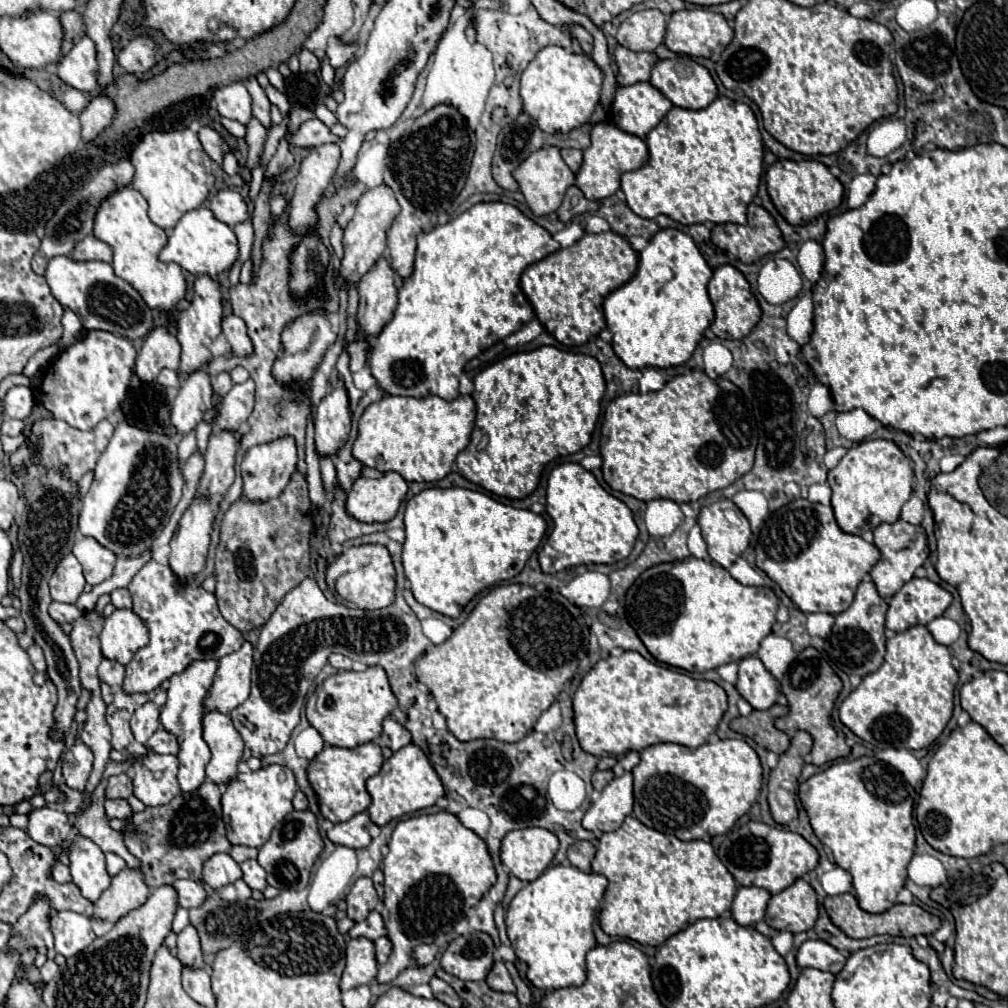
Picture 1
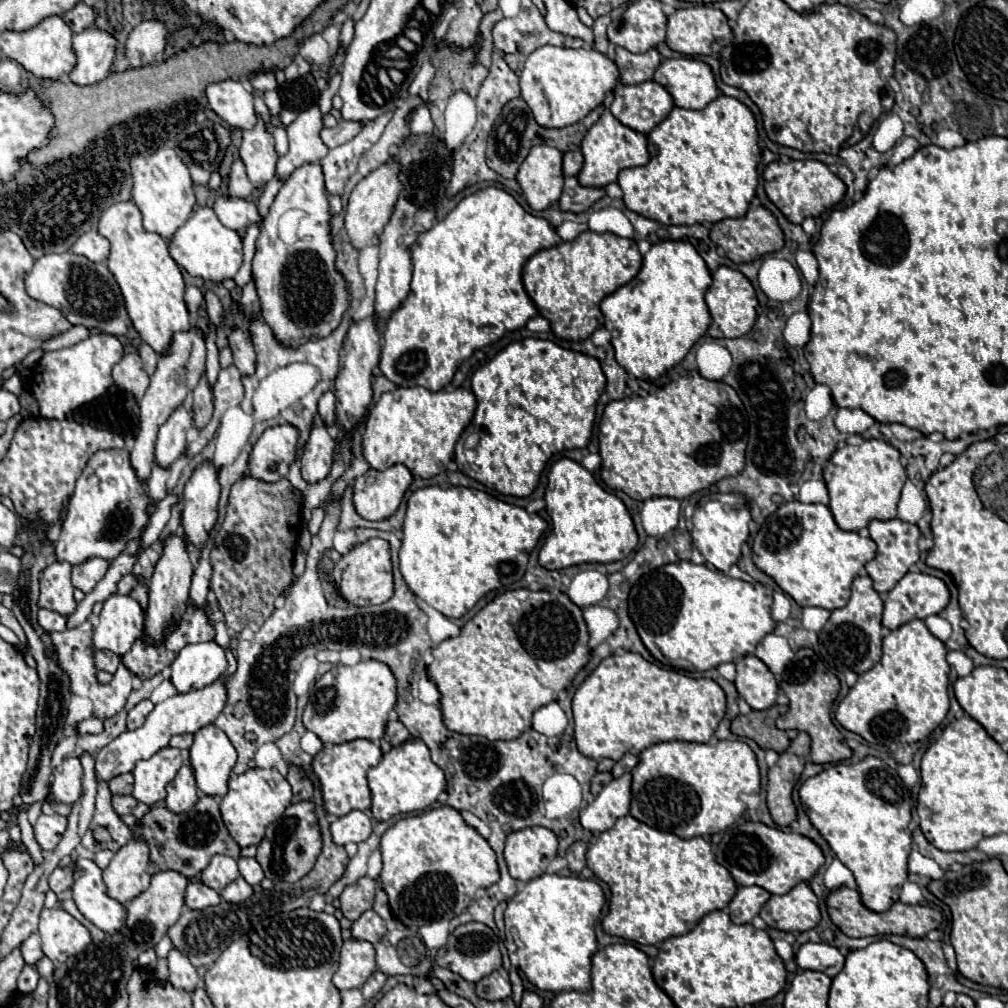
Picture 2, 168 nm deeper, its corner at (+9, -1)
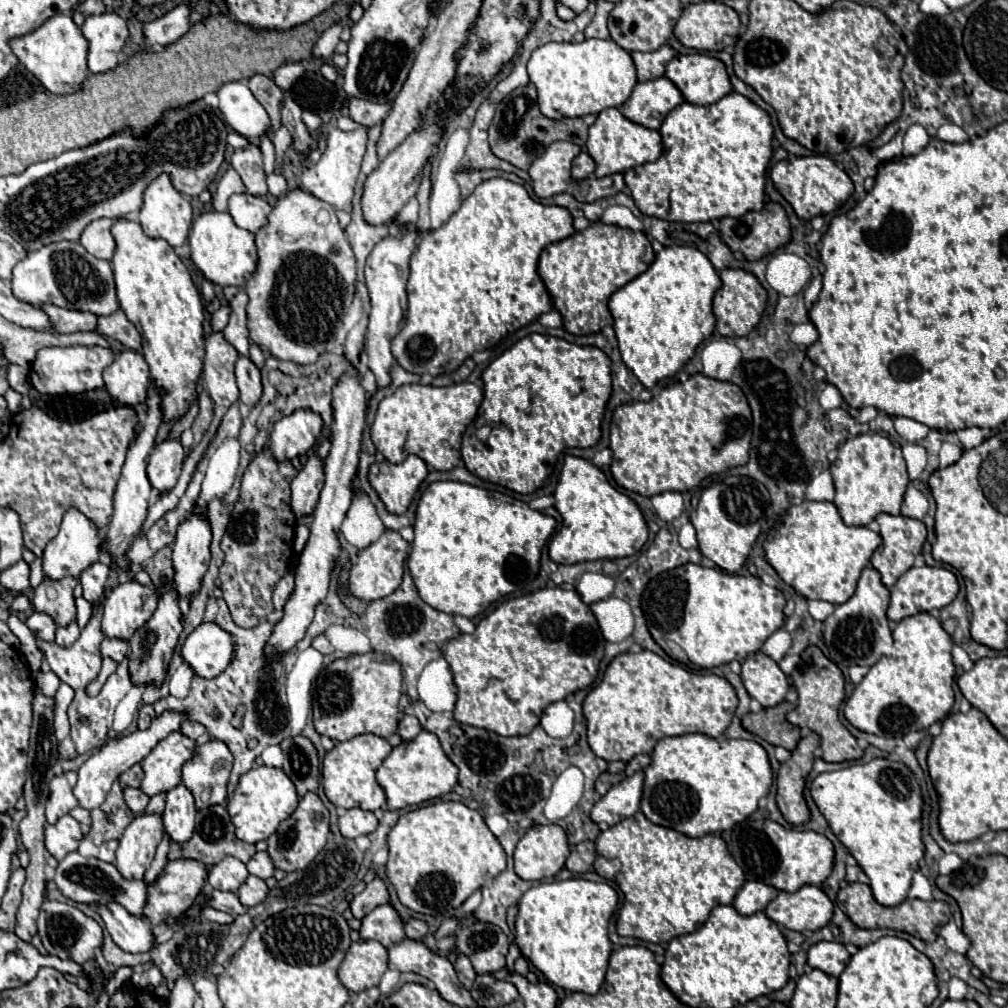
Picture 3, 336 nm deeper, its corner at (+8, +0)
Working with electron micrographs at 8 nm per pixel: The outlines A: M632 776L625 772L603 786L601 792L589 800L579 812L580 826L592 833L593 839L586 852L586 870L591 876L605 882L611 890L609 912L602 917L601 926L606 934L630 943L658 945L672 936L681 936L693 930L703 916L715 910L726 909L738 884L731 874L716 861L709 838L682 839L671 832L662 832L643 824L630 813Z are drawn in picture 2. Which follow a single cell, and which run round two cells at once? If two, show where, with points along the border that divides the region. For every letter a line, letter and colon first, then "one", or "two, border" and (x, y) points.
A: two, border (629, 812), (627, 815), (619, 817), (607, 829), (594, 834)

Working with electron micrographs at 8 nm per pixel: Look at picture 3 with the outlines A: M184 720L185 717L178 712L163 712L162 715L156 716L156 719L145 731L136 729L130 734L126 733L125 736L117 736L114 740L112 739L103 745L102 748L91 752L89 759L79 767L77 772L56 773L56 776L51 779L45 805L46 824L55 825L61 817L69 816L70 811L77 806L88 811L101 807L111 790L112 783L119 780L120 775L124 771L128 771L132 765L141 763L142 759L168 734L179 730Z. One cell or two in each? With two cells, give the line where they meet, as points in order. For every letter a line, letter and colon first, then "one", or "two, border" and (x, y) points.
A: two, border (77, 772), (76, 781), (71, 791), (78, 805)

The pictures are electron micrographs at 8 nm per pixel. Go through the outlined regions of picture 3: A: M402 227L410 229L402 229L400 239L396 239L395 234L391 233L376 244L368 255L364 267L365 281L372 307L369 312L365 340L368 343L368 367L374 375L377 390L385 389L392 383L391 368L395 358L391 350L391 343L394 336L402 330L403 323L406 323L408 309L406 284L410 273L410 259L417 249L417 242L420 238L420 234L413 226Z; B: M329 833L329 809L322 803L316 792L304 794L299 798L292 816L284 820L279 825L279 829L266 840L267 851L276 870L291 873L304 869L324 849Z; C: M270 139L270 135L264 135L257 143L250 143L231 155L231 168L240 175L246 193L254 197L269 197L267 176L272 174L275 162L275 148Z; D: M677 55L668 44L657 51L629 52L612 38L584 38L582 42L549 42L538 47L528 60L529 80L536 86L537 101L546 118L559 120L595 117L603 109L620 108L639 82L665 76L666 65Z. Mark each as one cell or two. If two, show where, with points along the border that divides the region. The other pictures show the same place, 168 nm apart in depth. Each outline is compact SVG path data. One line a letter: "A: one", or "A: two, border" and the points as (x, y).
A: one
B: one
C: two, border (257, 142), (262, 154), (262, 166), (266, 176)
D: two, border (630, 52), (635, 67), (638, 82)

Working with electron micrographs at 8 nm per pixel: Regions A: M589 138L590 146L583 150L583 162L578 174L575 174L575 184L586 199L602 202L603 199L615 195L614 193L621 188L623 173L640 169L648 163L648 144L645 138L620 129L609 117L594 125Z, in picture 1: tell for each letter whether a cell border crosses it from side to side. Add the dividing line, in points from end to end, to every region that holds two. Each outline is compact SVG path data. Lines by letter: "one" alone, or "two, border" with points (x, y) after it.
A: one

